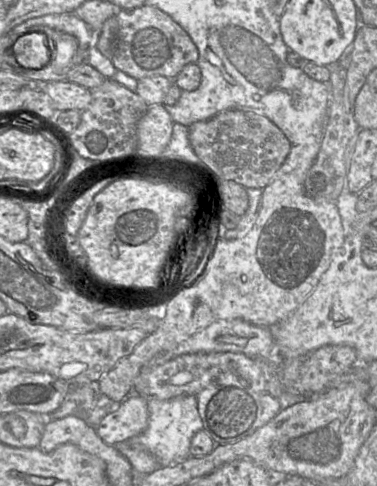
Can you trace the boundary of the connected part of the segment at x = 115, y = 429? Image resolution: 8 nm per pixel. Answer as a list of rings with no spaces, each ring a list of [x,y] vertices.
[[[132,393],[96,427],[97,435],[114,446],[141,434],[148,426],[148,398]]]

